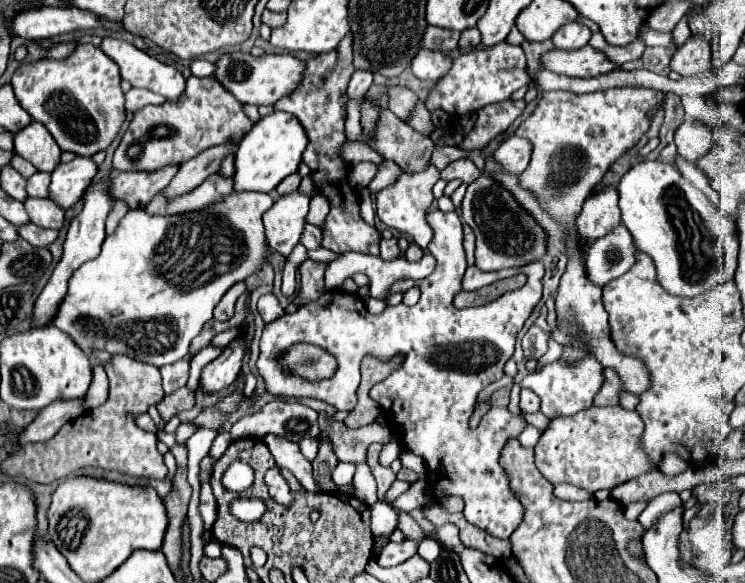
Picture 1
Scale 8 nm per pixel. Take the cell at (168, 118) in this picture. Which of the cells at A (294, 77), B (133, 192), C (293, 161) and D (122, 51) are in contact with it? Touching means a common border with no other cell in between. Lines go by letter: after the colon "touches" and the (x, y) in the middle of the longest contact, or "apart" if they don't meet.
A: touches (228, 90)
B: touches (148, 171)
C: touches (244, 134)
D: touches (181, 96)

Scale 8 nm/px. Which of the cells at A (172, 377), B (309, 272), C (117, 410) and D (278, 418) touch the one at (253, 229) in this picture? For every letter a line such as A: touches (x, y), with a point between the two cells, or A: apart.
A: touches (171, 363)
B: apart
C: touches (136, 359)
D: apart

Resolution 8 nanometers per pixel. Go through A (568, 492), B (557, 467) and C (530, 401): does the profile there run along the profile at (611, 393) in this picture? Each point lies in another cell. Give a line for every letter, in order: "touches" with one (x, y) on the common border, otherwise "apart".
A: apart
B: touches (605, 405)
C: apart

